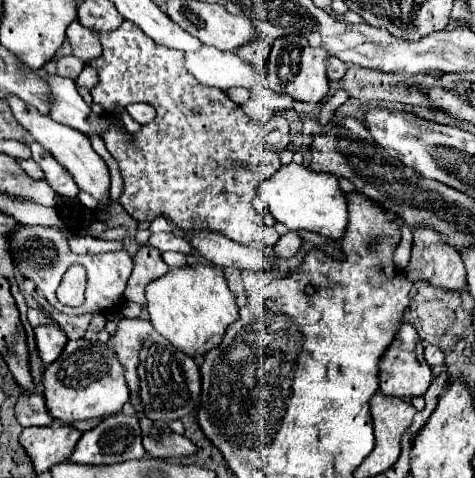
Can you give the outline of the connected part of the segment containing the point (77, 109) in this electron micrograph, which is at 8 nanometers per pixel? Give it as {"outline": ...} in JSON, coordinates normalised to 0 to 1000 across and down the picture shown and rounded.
{"outline":[[[57,144],[69,157],[78,157],[82,165],[99,169],[103,186],[107,186],[107,249],[158,266],[162,274],[187,282],[187,278],[204,278],[213,282],[225,262],[234,257],[234,249],[213,249],[208,241],[196,241],[192,224],[175,211],[175,203],[162,195],[158,169],[154,165],[137,165],[124,161],[120,153],[103,153],[95,144]]]}

